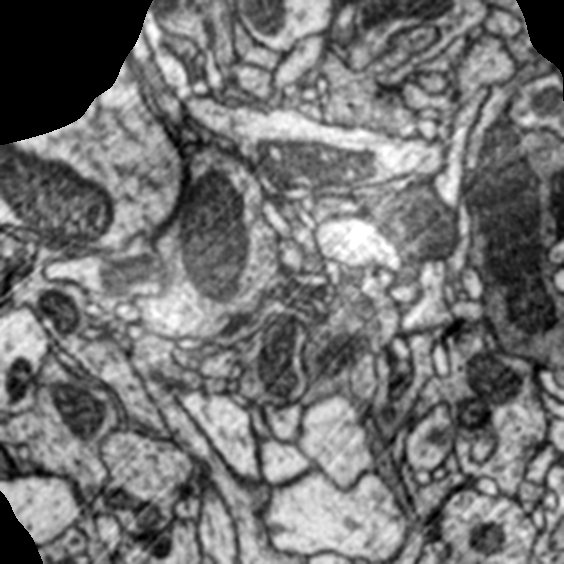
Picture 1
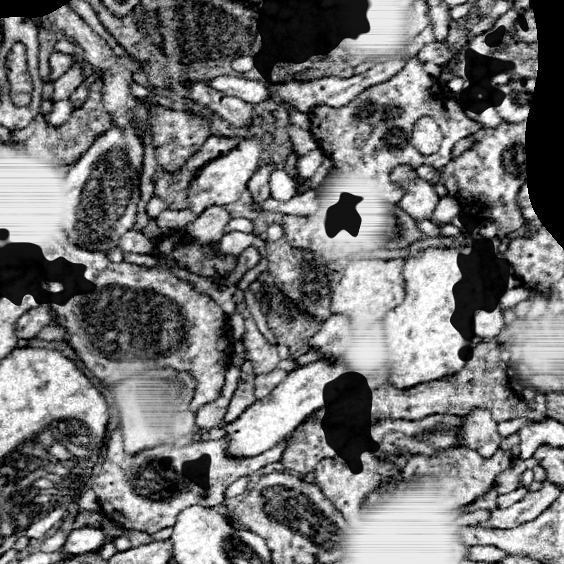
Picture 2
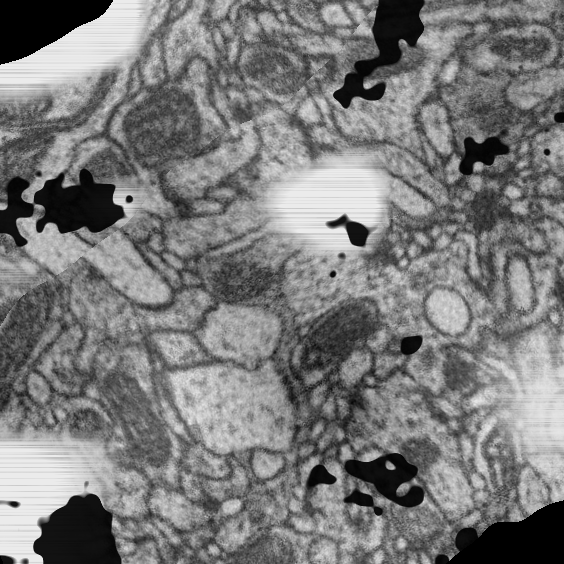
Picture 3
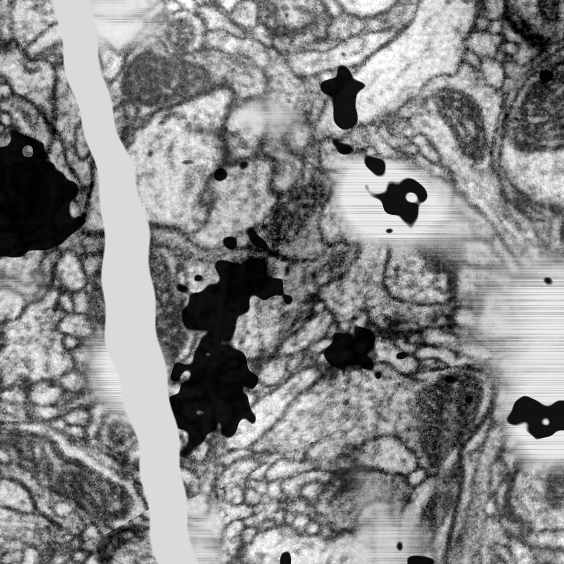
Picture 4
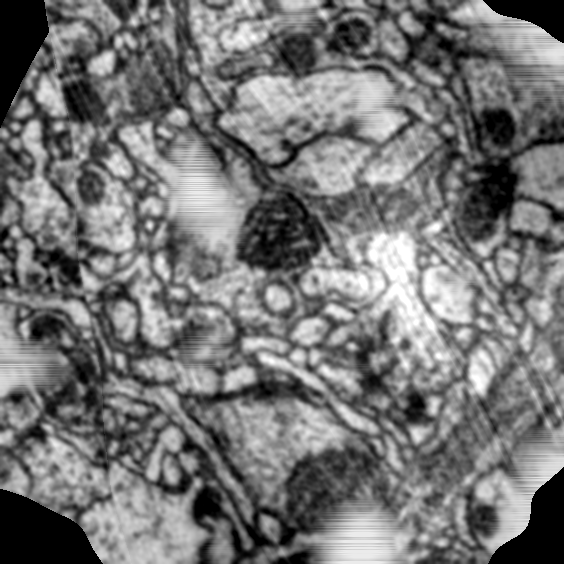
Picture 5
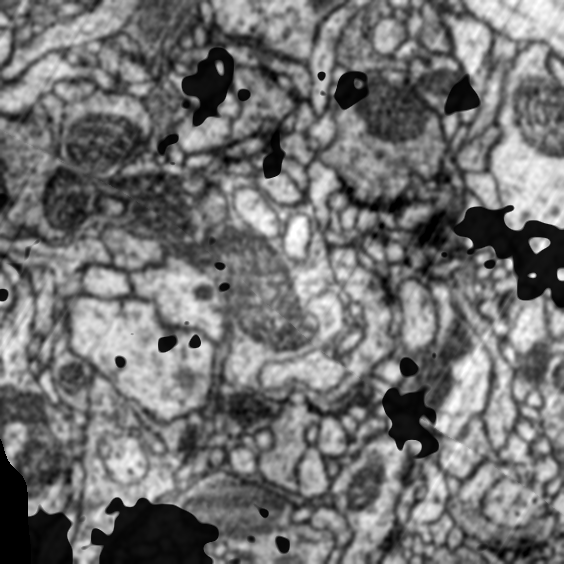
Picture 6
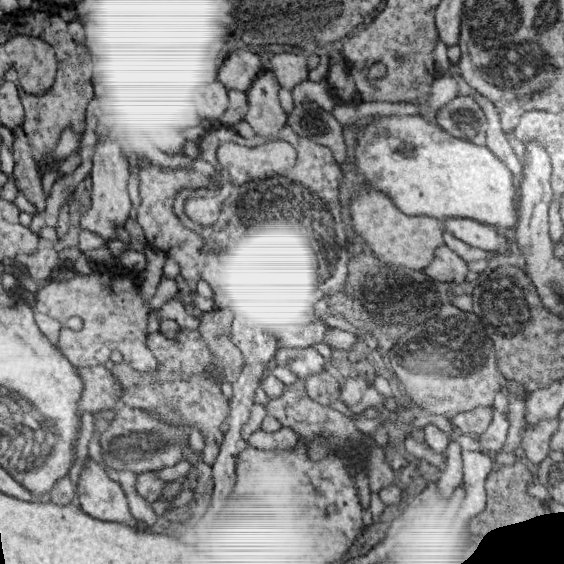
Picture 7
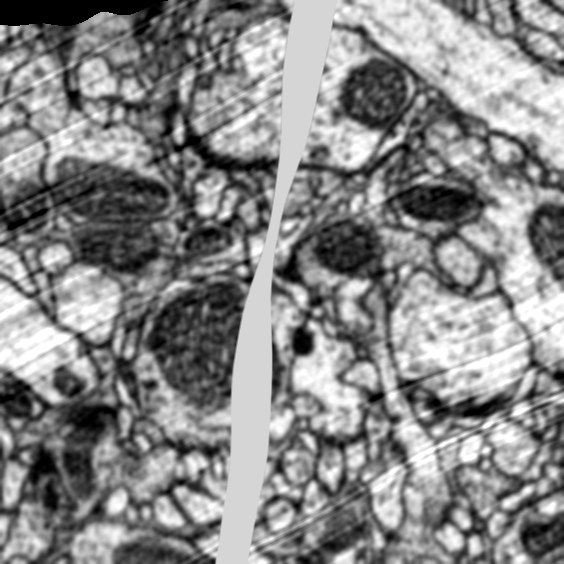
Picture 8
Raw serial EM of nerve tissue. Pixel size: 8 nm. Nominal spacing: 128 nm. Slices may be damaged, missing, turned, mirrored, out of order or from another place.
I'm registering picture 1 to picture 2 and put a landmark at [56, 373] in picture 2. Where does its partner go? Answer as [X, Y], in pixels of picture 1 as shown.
[147, 169]

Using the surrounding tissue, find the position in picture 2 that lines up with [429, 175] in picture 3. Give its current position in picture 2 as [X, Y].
[242, 115]

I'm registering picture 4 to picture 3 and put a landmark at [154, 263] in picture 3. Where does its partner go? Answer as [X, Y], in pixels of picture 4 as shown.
[310, 161]

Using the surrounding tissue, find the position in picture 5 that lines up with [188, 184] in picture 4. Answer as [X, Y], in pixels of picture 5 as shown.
[266, 139]

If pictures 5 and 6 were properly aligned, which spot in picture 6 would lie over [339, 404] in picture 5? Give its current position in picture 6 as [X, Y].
[333, 148]

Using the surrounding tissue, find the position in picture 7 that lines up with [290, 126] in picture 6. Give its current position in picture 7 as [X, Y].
[261, 385]

